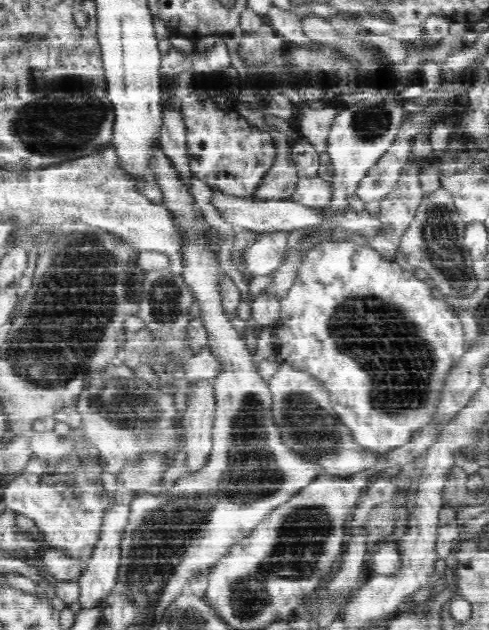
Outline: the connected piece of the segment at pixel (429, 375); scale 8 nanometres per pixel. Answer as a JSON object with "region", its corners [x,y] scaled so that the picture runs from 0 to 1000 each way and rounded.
{"region":[[[716,379],[703,383],[667,383],[640,392],[630,402],[626,414],[613,424],[611,443],[581,471],[571,473],[573,506],[556,516],[560,522],[564,557],[558,570],[571,578],[583,578],[616,589],[632,592],[646,600],[675,624],[677,644],[695,659],[695,665],[716,681],[740,706],[753,706],[761,713],[789,716],[798,710],[826,706],[838,700],[847,687],[871,678],[879,668],[883,654],[896,643],[902,621],[920,587],[943,571],[949,559],[947,517],[933,494],[920,492],[912,479],[904,478],[898,467],[883,457],[883,449],[863,446],[849,440],[843,429],[824,427],[814,416],[793,414],[769,395],[757,390],[740,390]]]}

